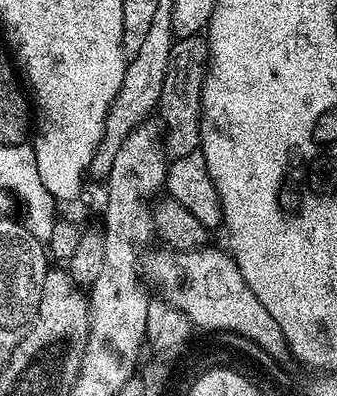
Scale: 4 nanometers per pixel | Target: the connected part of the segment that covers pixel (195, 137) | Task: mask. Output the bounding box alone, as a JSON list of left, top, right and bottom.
[159,35,209,158]

